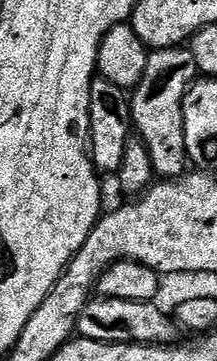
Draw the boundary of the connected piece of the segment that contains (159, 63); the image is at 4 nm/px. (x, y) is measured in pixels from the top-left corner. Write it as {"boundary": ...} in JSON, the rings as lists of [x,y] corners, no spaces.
{"boundary":[[[186,45],[151,50],[147,55],[145,76],[141,76],[138,86],[130,95],[134,133],[145,140],[153,168],[160,179],[177,178],[188,169],[183,97],[199,77],[193,52]]]}

